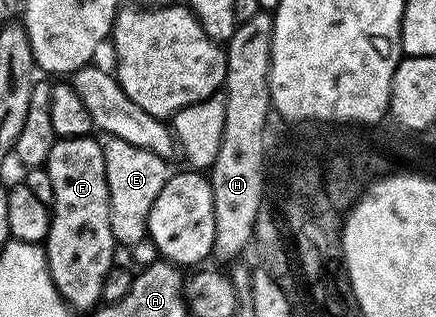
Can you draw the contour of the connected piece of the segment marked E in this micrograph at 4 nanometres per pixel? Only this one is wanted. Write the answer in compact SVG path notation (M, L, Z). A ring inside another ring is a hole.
M111 136L102 144L104 150L104 170L108 174L108 194L110 195L110 221L115 245L133 246L145 241L148 236L148 214L152 214L152 202L164 190L164 182L171 169L166 169L168 160L158 157L151 150L132 146L129 142Z

